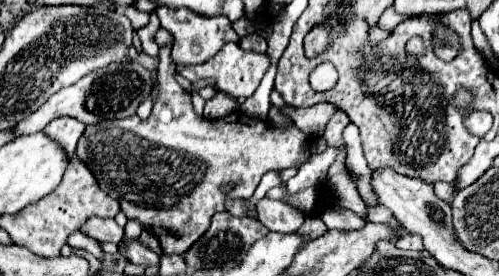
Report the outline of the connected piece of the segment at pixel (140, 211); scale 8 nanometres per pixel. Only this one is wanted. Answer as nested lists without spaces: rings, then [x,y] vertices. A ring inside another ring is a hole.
[[[170,46],[160,48],[158,82],[160,94],[148,120],[132,116],[88,126],[78,142],[76,156],[90,166],[100,188],[106,194],[122,200],[122,212],[130,220],[140,222],[146,232],[154,234],[162,242],[164,254],[184,254],[208,230],[210,218],[226,208],[226,200],[249,199],[266,172],[286,170],[292,166],[300,168],[304,162],[308,162],[310,142],[308,136],[296,126],[280,130],[270,122],[252,120],[244,112],[216,120],[208,120],[196,114],[190,100],[192,96],[180,88],[172,74]],[[224,184],[232,184],[232,188],[224,192]]]

